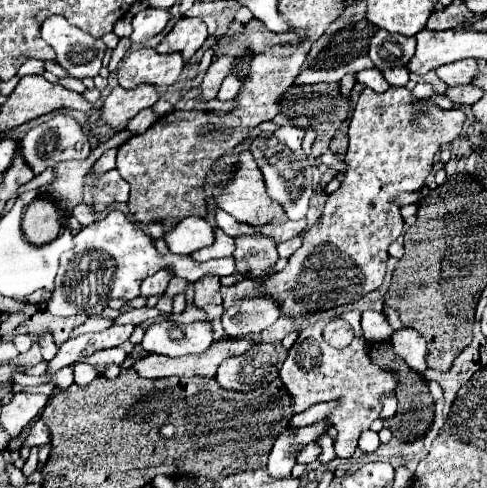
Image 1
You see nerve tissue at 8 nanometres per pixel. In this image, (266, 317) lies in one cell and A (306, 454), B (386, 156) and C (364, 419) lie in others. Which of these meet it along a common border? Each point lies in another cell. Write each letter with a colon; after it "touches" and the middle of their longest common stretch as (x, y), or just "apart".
A: apart
B: touches (274, 298)
C: apart

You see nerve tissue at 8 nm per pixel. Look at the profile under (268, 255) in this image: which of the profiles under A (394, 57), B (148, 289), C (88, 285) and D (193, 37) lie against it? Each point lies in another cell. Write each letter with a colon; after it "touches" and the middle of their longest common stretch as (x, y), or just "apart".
A: apart
B: apart
C: touches (234, 262)
D: apart

